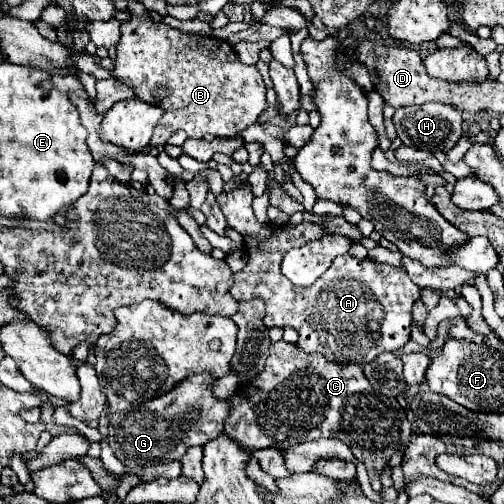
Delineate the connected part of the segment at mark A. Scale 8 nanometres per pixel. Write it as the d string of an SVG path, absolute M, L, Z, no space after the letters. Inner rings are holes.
M250 186L246 188L238 188L238 190L230 190L230 192L222 192L216 202L228 222L230 228L238 230L244 236L244 248L248 252L248 264L244 270L234 274L234 286L230 290L230 294L236 300L252 300L252 298L262 298L266 304L266 316L264 316L264 324L268 328L272 326L292 326L298 330L300 340L298 340L298 348L306 354L318 352L324 354L326 360L330 362L338 362L338 364L358 364L364 366L368 362L372 362L378 354L382 352L394 352L398 348L402 348L408 340L410 340L410 324L412 324L412 304L420 298L418 286L410 280L410 276L406 274L404 268L400 266L390 266L390 264L382 264L382 262L374 262L370 258L358 260L350 254L337 256L332 262L332 266L320 276L320 284L308 286L308 288L298 288L292 286L290 280L280 272L280 258L290 250L290 248L298 248L308 240L320 238L324 236L324 230L316 224L310 222L302 222L298 226L292 224L260 224L254 218L252 212L252 200L254 194L250 190Z

